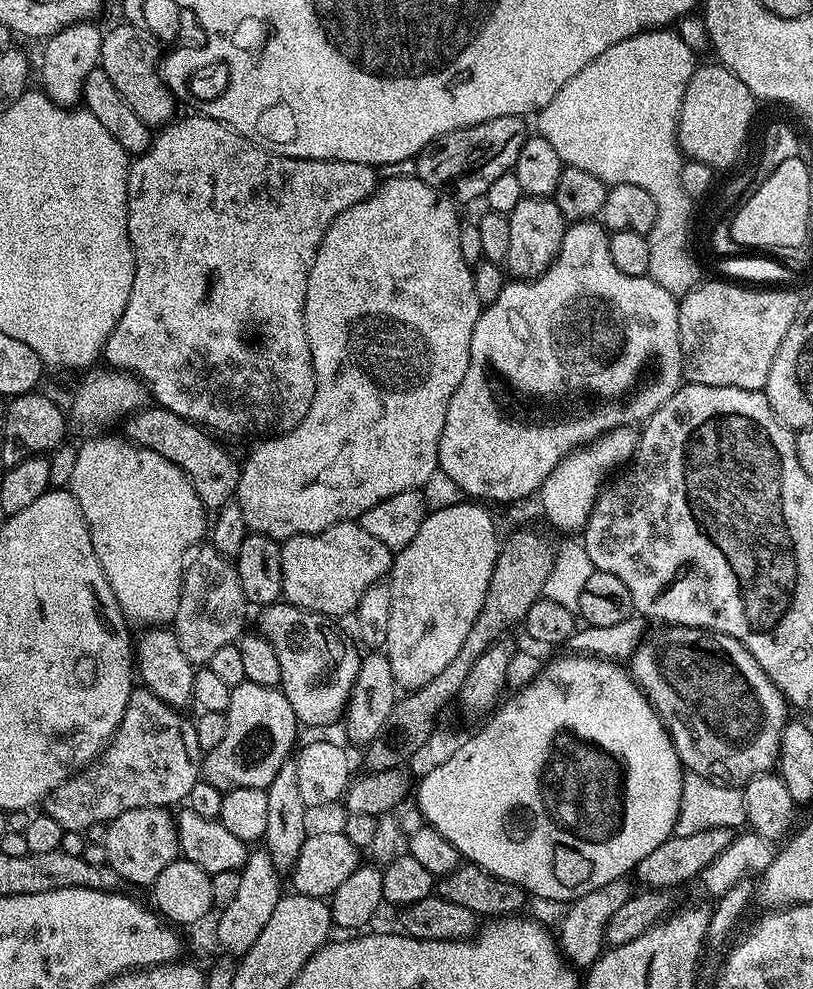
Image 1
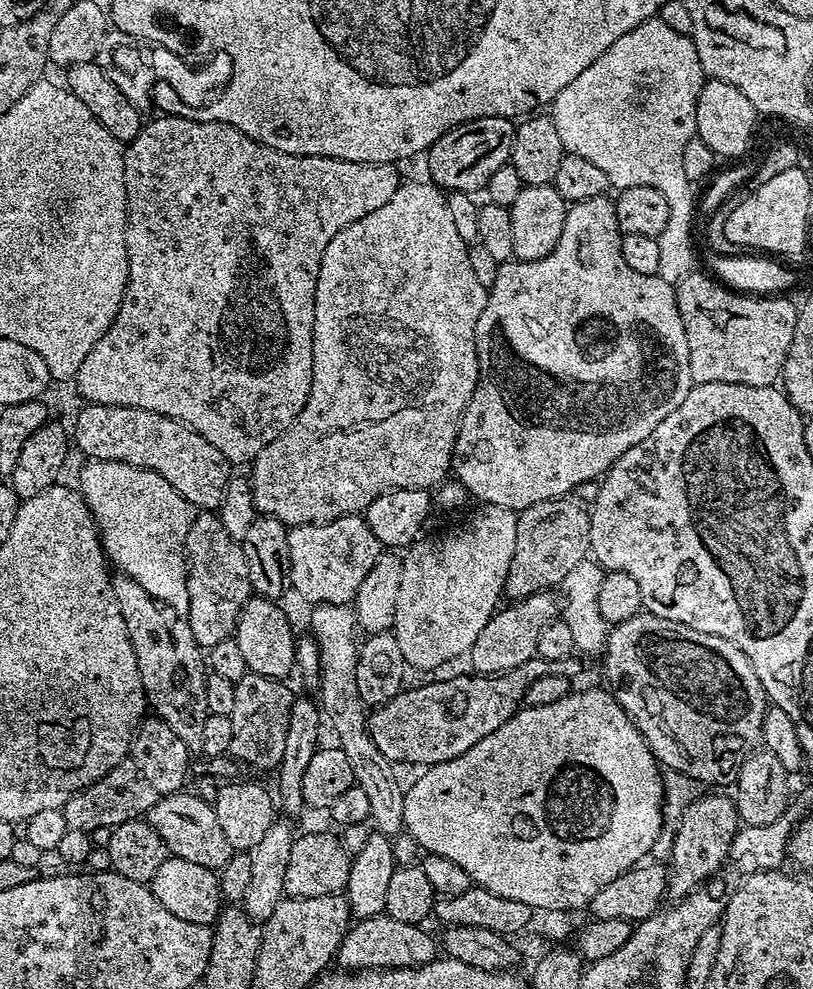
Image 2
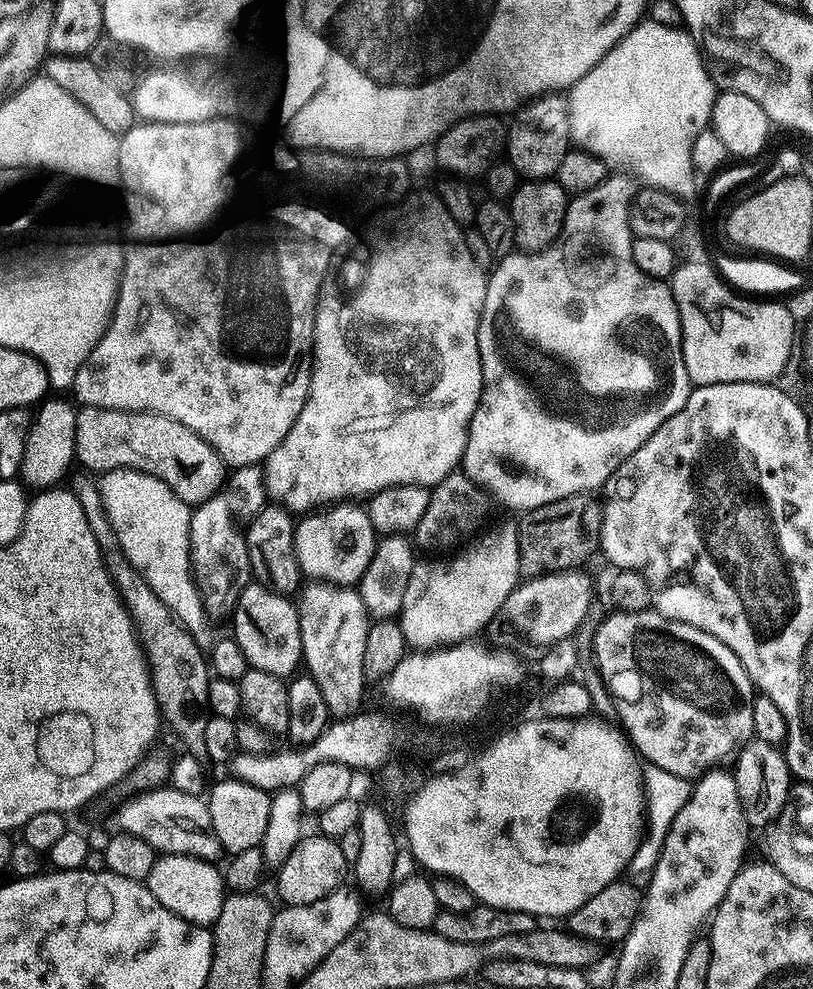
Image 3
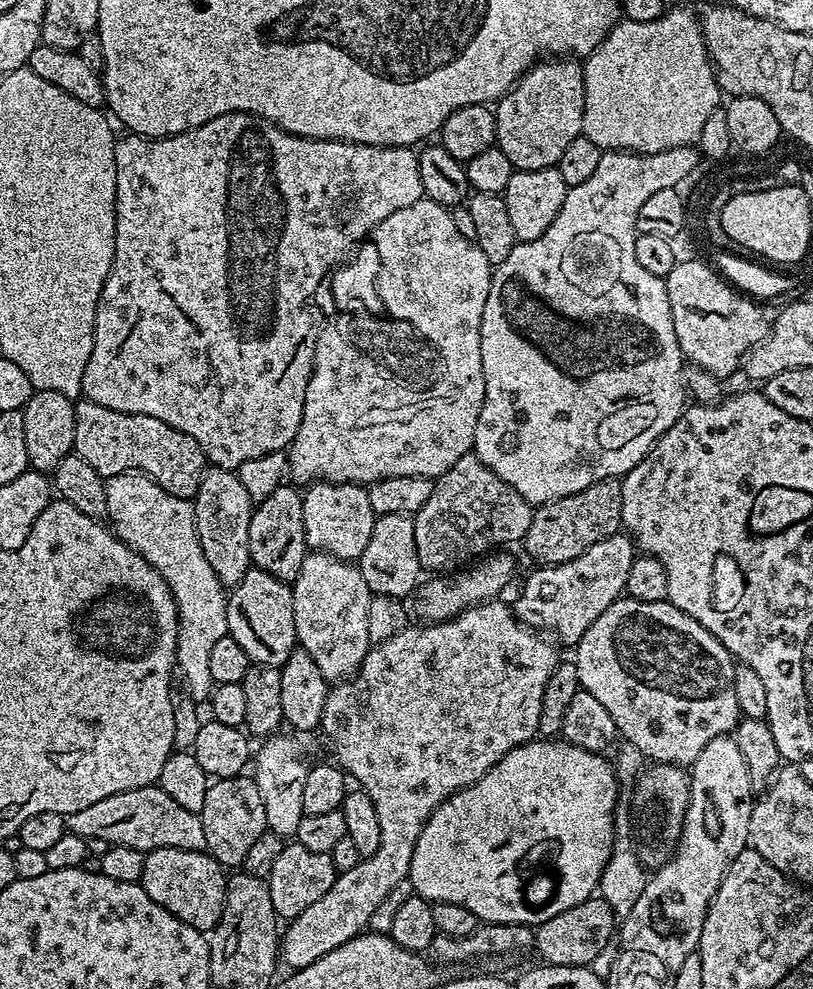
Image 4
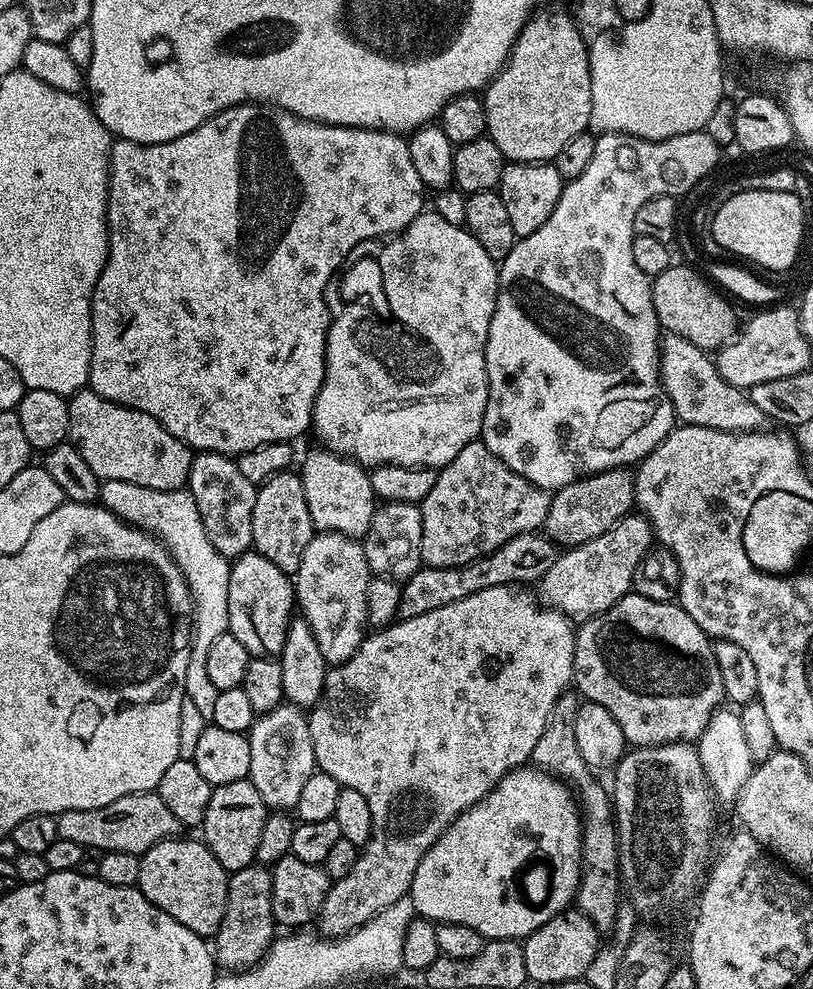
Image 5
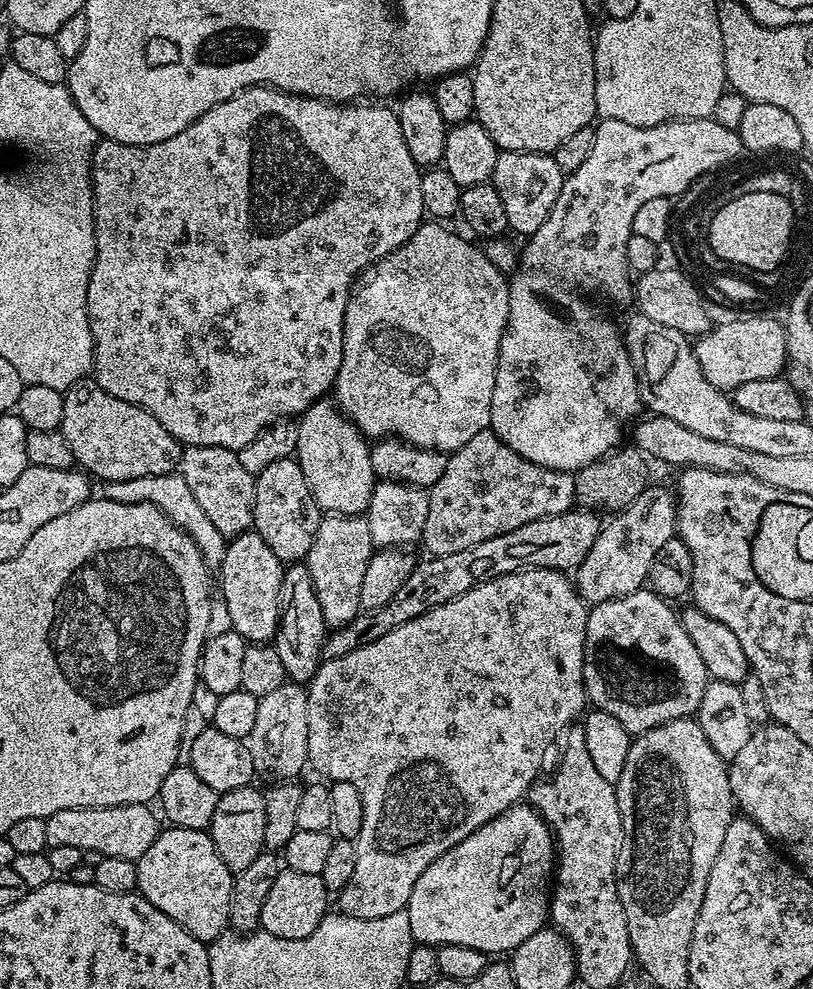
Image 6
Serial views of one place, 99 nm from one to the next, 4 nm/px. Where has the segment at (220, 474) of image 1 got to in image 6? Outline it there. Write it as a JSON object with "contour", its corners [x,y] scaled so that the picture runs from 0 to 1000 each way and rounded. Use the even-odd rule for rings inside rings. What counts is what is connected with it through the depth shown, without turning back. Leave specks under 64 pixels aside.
{"contour":[[[113,382],[97,384],[79,396],[76,427],[71,435],[86,450],[93,469],[119,486],[123,484],[123,487],[180,483],[205,477],[215,478],[221,467],[224,456],[221,446],[212,442],[209,435],[204,435],[204,431],[199,431],[199,427],[194,427],[189,419],[160,406],[150,406],[150,402],[140,402],[140,398],[130,398],[130,394],[125,394],[125,390]]]}

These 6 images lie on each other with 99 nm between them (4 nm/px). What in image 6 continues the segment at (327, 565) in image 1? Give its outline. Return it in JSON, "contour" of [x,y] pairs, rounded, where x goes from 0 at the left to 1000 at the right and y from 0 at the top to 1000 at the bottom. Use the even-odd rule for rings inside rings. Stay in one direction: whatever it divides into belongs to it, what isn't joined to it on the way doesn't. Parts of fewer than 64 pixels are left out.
{"contour":[[[407,403],[387,404],[369,422],[364,429],[367,435],[367,451],[362,464],[369,468],[371,479],[376,479],[376,487],[389,505],[389,511],[403,520],[415,522],[440,522],[453,517],[455,499],[465,487],[460,479],[460,471],[455,471],[455,449],[446,437],[440,436],[433,428],[413,412]]]}

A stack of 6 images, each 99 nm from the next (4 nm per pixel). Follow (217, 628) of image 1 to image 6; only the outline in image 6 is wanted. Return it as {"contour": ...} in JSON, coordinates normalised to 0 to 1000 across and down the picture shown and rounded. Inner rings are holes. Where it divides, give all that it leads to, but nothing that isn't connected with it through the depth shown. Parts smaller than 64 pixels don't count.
{"contour":[[[230,450],[221,459],[219,480],[229,483],[229,491],[234,491],[239,505],[248,511],[248,516],[253,516],[268,540],[284,544],[310,534],[315,482],[299,473],[298,467],[293,467],[287,454]]]}

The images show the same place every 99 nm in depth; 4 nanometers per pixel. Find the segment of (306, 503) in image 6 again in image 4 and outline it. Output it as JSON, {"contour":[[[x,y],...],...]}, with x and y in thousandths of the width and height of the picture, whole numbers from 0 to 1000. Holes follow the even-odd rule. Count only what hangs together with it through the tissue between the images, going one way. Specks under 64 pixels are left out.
{"contour":[[[351,487],[332,499],[332,504],[319,507],[310,515],[308,524],[308,564],[310,573],[337,580],[337,584],[358,588],[367,584],[371,568],[380,557],[374,539],[371,512],[374,504],[368,492]]]}

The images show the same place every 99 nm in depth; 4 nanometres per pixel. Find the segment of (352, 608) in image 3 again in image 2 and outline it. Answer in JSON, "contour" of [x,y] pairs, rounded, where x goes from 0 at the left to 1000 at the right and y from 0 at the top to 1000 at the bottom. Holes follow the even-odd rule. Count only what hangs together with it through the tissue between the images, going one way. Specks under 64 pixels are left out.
{"contour":[[[390,611],[384,618],[384,636],[381,642],[389,648],[394,658],[394,677],[396,687],[391,693],[391,711],[397,723],[408,731],[413,739],[416,754],[431,766],[431,775],[438,784],[438,793],[450,799],[455,807],[455,833],[471,845],[487,847],[497,835],[497,803],[487,785],[482,782],[483,774],[474,768],[465,754],[456,746],[450,731],[450,717],[440,702],[438,685],[438,661],[440,644],[438,625],[432,614],[421,611]]]}

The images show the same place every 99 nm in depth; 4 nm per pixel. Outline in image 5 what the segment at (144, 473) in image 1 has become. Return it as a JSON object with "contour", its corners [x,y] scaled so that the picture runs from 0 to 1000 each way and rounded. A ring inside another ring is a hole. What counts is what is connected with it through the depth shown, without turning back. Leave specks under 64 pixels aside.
{"contour":[[[130,485],[123,490],[122,509],[148,526],[186,540],[214,564],[214,568],[224,576],[229,588],[236,598],[236,618],[239,638],[236,640],[236,660],[234,661],[232,680],[245,681],[246,704],[232,699],[230,711],[251,727],[260,729],[263,713],[271,701],[258,691],[251,678],[253,660],[258,652],[280,638],[283,629],[283,576],[285,571],[258,552],[258,544],[253,544],[253,532],[248,532],[248,524],[244,520],[244,508],[239,508],[235,497],[226,493],[219,495],[185,495],[180,491],[170,491],[165,487]]]}

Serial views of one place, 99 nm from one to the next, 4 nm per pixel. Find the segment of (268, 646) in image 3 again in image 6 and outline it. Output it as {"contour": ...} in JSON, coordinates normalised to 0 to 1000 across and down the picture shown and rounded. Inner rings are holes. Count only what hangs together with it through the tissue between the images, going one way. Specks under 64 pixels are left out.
{"contour":[[[314,536],[299,538],[295,542],[280,546],[280,555],[268,571],[272,599],[269,602],[278,617],[283,617],[285,638],[298,641],[298,645],[306,651],[328,651],[339,646],[344,628],[342,601],[349,575],[351,571],[339,563],[337,556],[332,556],[332,552],[322,548]]]}

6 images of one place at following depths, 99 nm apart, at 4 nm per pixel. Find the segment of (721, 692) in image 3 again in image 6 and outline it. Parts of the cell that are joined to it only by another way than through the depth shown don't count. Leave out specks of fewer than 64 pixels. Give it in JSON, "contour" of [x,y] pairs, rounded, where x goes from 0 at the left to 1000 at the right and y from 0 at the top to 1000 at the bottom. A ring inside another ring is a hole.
{"contour":[[[796,594],[786,595],[784,599],[776,599],[765,605],[755,605],[724,614],[723,628],[721,629],[721,649],[718,650],[718,702],[729,717],[760,726],[760,730],[765,730],[765,734],[770,734],[774,742],[797,740],[801,736],[808,736],[825,728],[844,728],[855,725],[856,719],[861,716],[863,710],[863,702],[873,691],[868,669],[863,669],[863,664],[859,662],[859,656],[854,653],[854,649],[849,649],[849,641],[844,641],[833,616],[827,615],[830,614],[823,608]]]}

